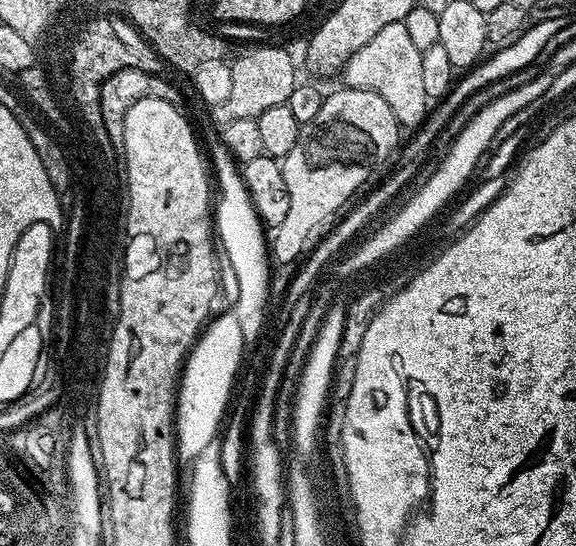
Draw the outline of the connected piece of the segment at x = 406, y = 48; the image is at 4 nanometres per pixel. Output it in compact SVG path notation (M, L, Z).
M405 21L388 23L380 33L350 57L344 67L345 85L360 90L374 90L392 108L403 127L421 127L427 118L428 99L421 80L422 55L413 44Z

